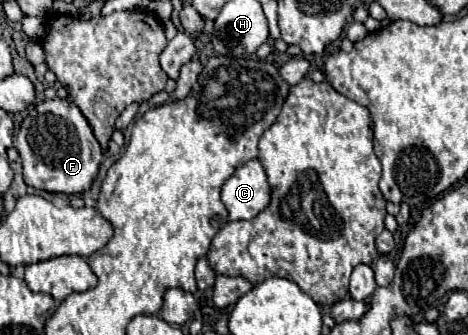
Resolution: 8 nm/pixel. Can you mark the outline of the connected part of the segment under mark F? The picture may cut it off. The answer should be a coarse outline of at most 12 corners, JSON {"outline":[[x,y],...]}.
{"outline":[[74,102],[38,104],[16,134],[28,186],[90,190],[104,156]]}

